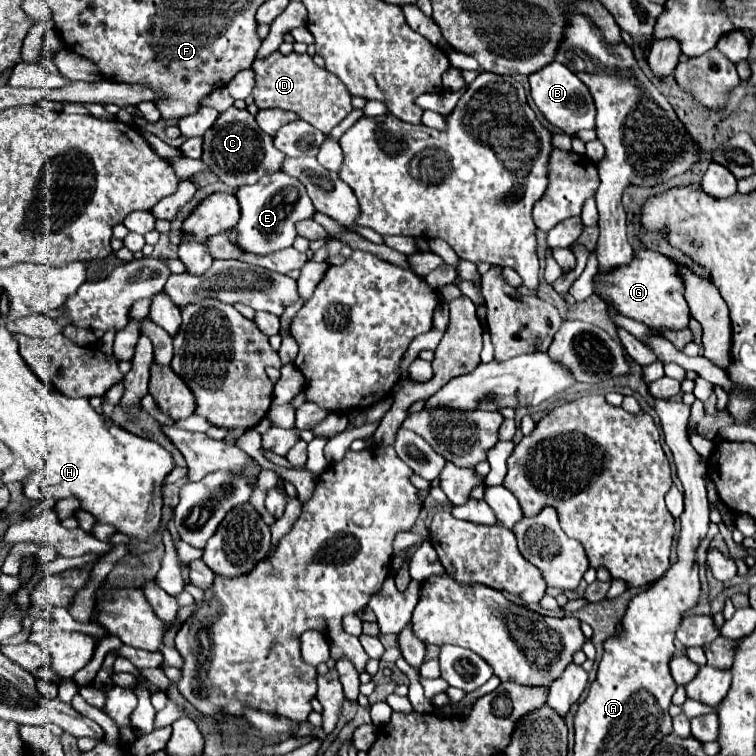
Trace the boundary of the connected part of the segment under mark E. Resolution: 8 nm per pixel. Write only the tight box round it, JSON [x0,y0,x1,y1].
[237,170,315,254]

